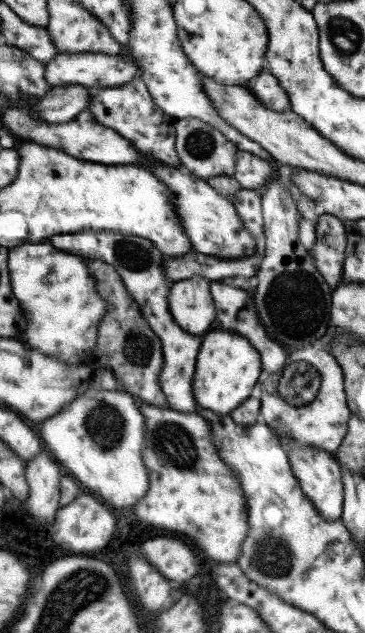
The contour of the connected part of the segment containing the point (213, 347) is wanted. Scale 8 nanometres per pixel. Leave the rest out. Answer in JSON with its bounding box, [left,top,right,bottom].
[191,332,261,416]

